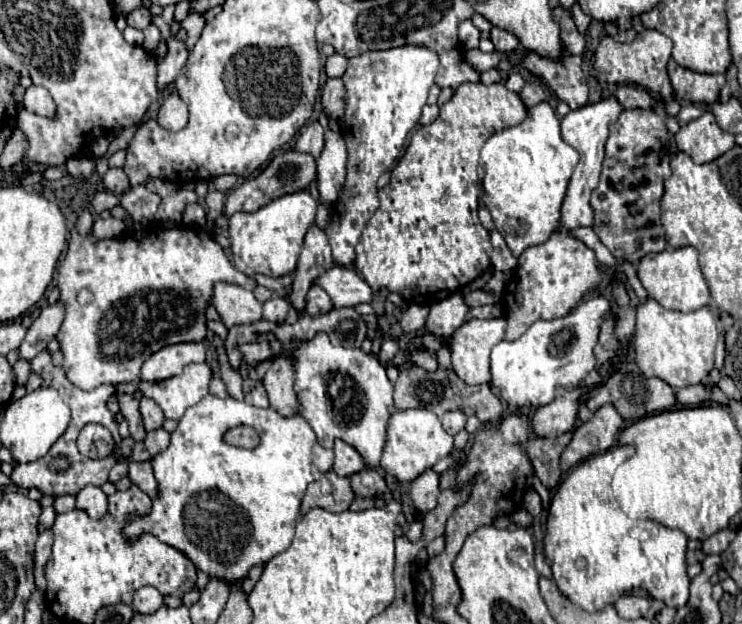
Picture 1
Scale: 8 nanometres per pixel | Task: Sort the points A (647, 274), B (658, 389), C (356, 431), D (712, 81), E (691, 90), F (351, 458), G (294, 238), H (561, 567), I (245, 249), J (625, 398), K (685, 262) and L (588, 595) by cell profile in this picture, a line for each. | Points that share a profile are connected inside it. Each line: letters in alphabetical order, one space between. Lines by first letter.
A K
B J
C
D E
F
G I
H L

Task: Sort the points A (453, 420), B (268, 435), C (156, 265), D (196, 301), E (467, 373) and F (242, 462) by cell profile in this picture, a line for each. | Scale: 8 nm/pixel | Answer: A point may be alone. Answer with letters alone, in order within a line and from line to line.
A
B F
C D
E

